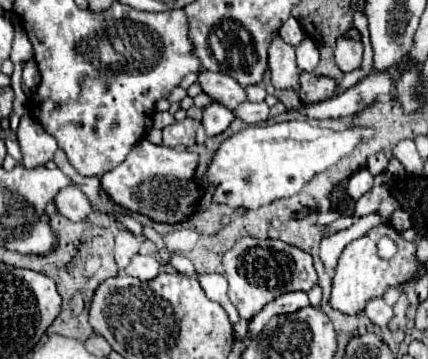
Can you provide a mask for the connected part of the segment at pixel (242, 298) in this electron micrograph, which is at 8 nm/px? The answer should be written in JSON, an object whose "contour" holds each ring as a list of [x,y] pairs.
{"contour":[[[242,238],[236,242],[232,250],[224,254],[224,270],[226,280],[230,284],[228,296],[230,302],[240,312],[240,322],[234,326],[236,338],[242,338],[248,332],[248,322],[254,314],[258,314],[268,302],[278,298],[280,294],[302,290],[308,292],[318,284],[318,276],[312,264],[312,256],[292,244],[286,244],[282,240],[258,240],[258,238]]]}

